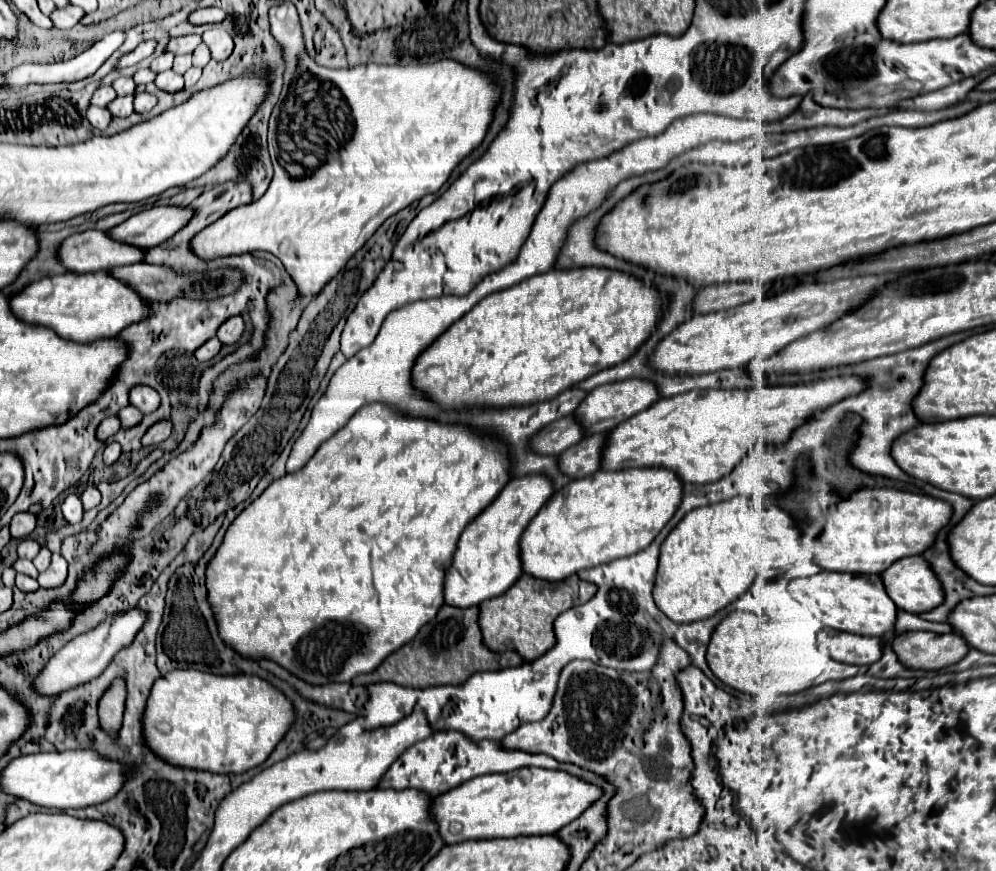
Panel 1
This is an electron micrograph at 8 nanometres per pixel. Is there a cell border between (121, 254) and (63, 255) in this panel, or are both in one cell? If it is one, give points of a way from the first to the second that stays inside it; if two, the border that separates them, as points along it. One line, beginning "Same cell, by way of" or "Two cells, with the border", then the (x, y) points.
Same cell, by way of (80, 265)

